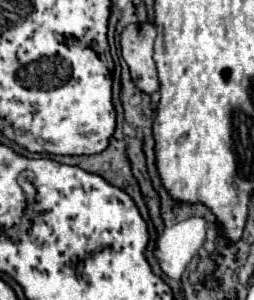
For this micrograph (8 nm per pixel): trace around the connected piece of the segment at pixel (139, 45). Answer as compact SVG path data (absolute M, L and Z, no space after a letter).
M149 22L131 24L121 34L121 54L131 70L131 78L135 86L147 94L159 90L153 60L153 40L155 40L155 26Z

